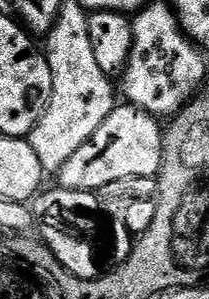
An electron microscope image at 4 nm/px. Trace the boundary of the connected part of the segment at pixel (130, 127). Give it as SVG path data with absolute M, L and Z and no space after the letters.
M128 102L122 105L122 108L121 105L114 107L113 112L107 114L103 126L99 126L99 130L95 130L95 134L91 134L91 138L83 142L83 146L79 146L79 150L75 150L71 158L67 158L67 162L55 176L56 183L60 187L80 192L96 192L97 189L107 186L107 182L119 182L119 178L156 177L160 173L163 128L162 125L157 125L160 124L158 117L151 116L148 112L143 112Z

